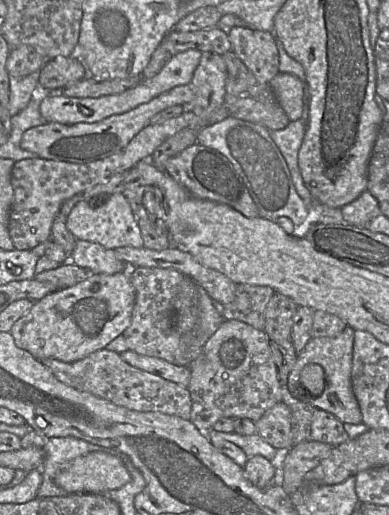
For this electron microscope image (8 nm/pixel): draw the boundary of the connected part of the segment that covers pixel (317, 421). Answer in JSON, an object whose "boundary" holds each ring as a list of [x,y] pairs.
{"boundary":[[[317,409],[311,422],[309,439],[335,447],[350,438],[344,429],[343,423],[338,418],[327,411]]]}

